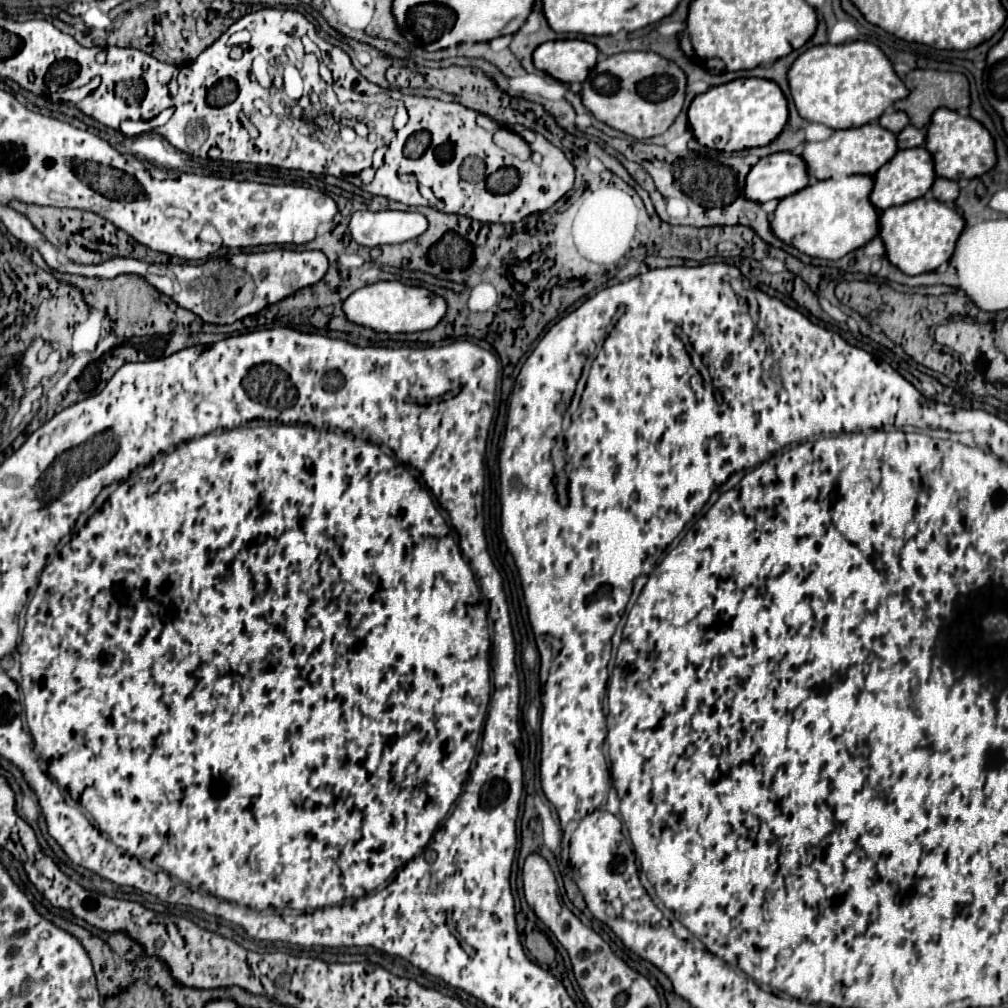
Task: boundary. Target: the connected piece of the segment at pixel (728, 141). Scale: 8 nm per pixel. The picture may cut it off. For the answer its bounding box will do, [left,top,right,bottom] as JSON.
[687,78,789,150]

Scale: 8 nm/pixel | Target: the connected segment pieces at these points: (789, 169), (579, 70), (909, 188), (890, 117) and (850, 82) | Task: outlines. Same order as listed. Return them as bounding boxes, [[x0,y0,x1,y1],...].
[[745,152,807,202],[533,40,597,82],[871,148,935,210],[879,112,909,134],[787,42,909,130]]

